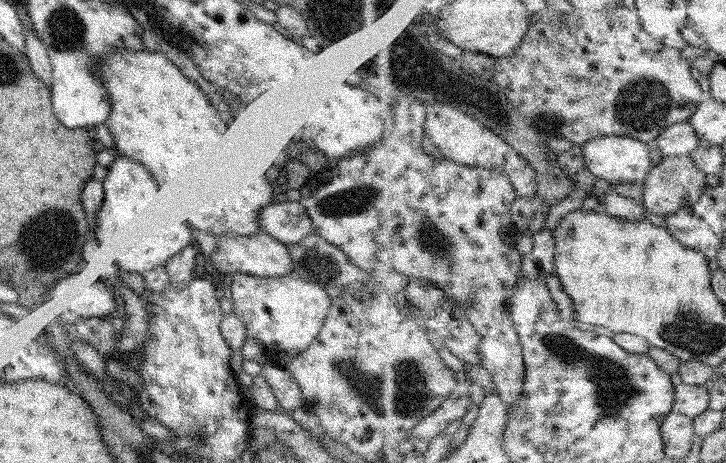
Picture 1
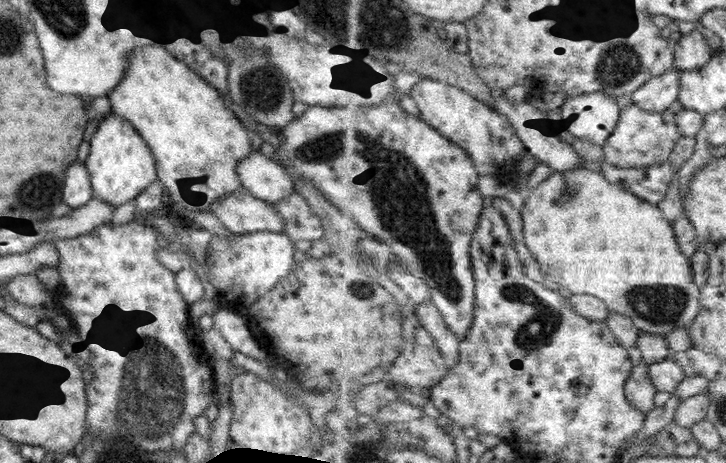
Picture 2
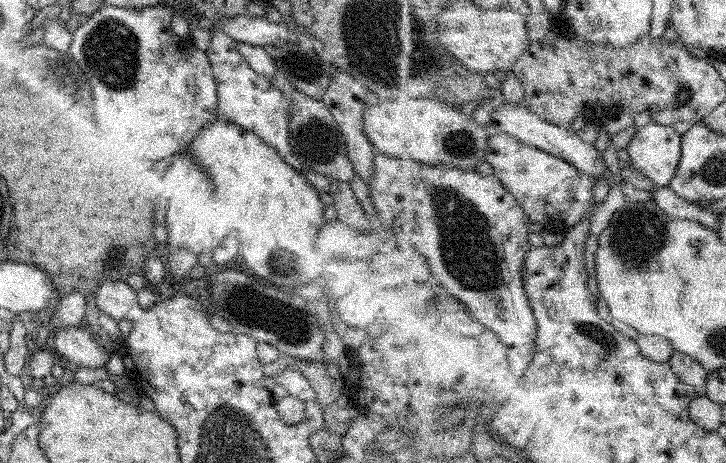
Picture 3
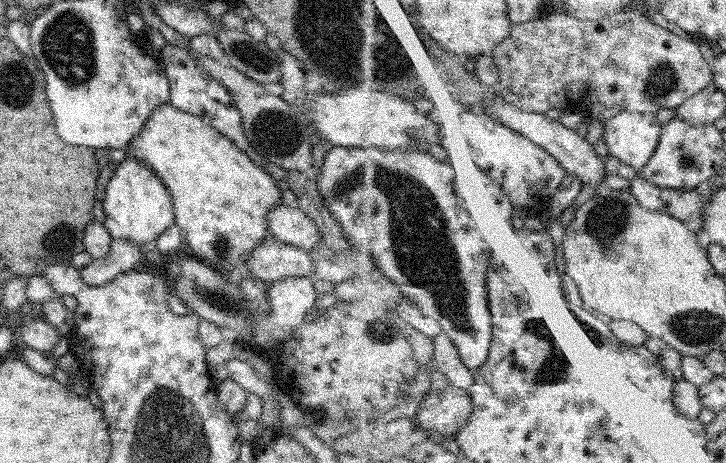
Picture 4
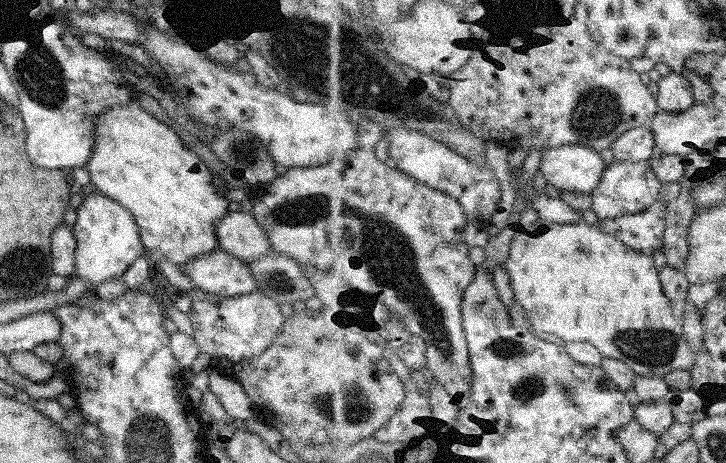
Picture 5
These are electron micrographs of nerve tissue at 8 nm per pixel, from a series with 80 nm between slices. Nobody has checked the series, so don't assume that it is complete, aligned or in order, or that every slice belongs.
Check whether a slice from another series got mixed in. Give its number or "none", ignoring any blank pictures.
none

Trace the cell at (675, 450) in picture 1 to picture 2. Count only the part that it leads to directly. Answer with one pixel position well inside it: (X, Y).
(641, 394)

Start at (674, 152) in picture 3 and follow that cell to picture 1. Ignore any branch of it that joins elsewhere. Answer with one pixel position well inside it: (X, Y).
(619, 160)

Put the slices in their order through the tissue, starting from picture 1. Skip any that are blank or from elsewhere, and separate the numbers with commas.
1, 5, 2, 4, 3

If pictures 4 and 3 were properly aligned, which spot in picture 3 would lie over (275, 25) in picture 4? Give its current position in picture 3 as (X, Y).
(319, 29)

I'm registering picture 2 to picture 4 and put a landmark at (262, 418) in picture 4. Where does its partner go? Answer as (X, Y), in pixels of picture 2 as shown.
(245, 370)

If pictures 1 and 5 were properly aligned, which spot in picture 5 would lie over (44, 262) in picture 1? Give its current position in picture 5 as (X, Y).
(9, 295)

